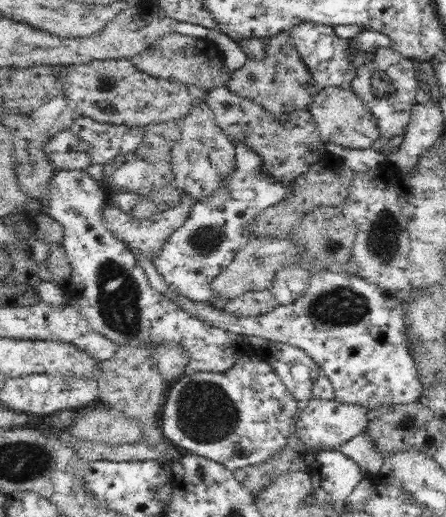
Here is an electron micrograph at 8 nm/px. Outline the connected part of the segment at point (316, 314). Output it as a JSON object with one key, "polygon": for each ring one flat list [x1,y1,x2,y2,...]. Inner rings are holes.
{"polygon":[[334,269,313,273,309,287,295,301,287,305,278,304,272,311,260,315,245,317,229,314,207,301,189,300,182,294,175,293,178,306,185,309,191,317,195,316,238,335,261,336,269,341,289,343,302,348,318,364,321,373,329,378,334,390,334,400,341,404,357,404,371,412,381,404,404,405,420,401,423,382,418,377,416,362,406,342,405,306,399,296,390,294,385,288,380,288,369,280,339,273]]}

